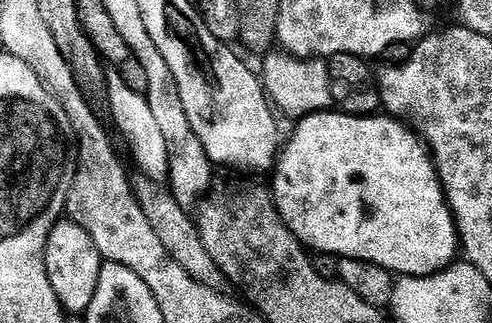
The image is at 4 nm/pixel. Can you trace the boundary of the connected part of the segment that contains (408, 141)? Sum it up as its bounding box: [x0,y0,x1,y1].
[270,109,458,277]

